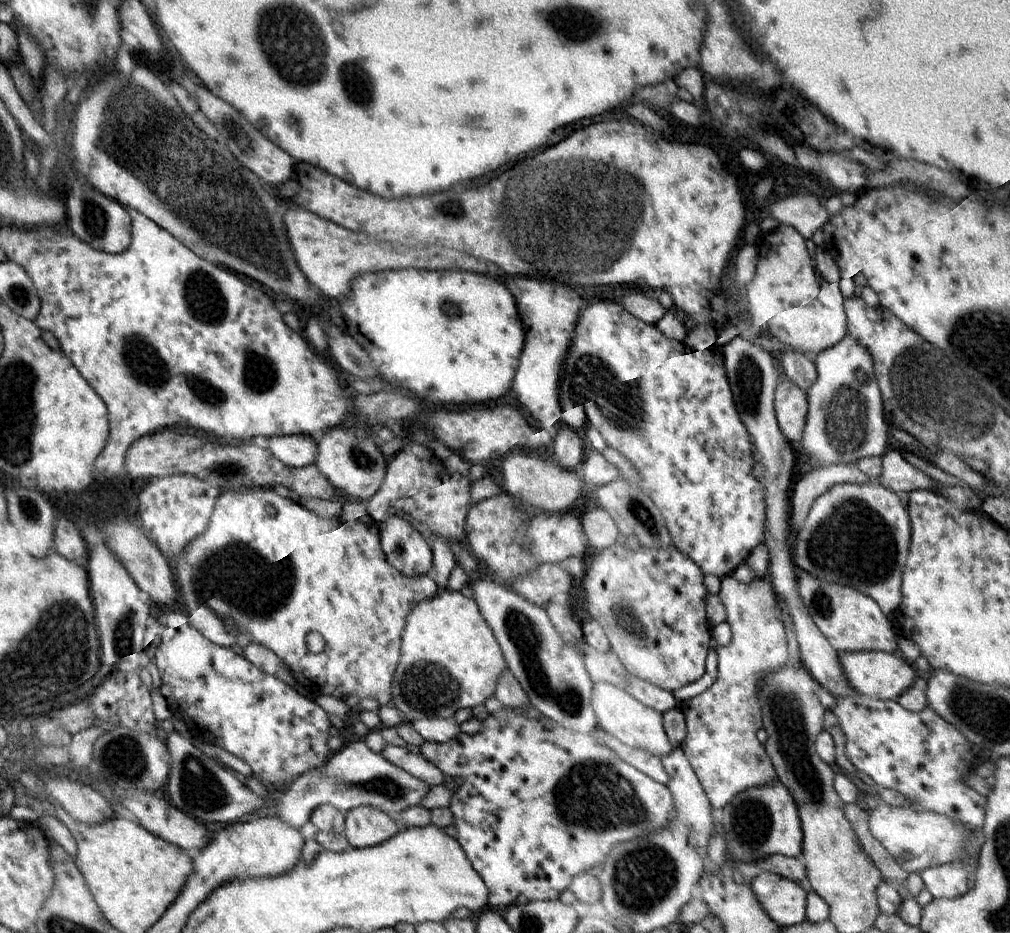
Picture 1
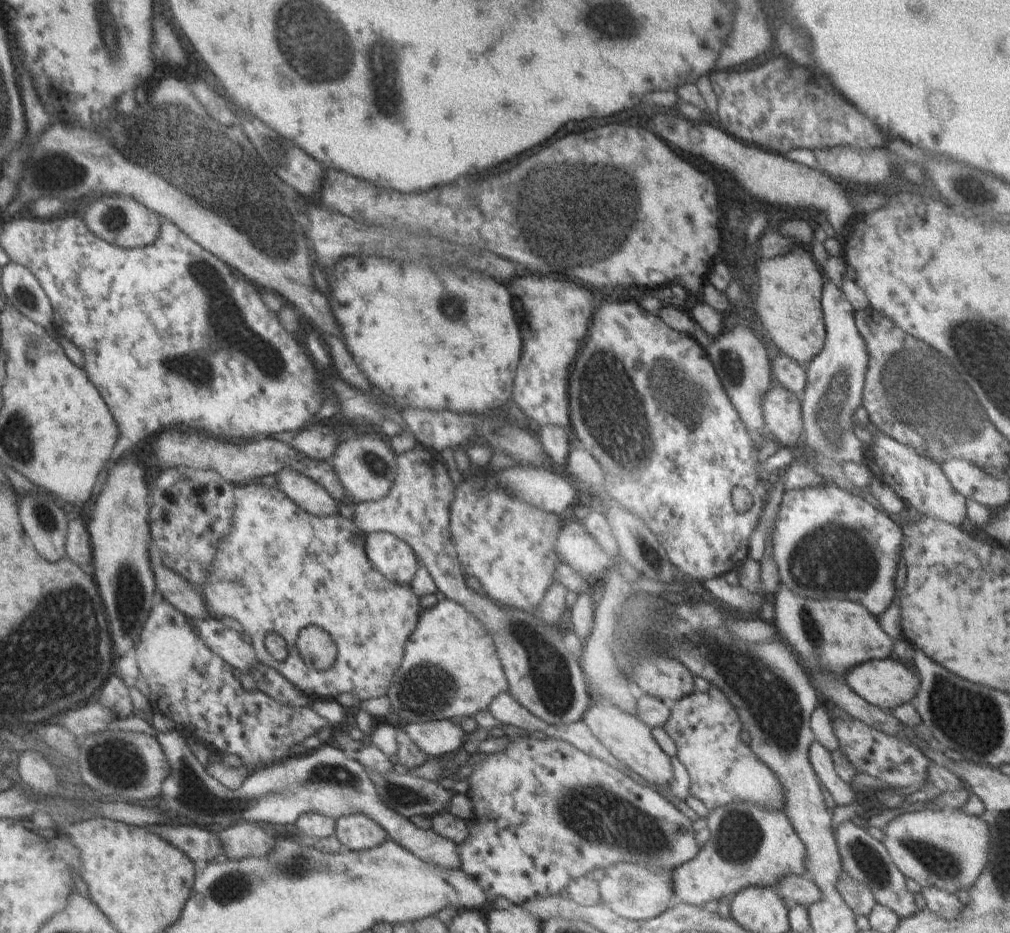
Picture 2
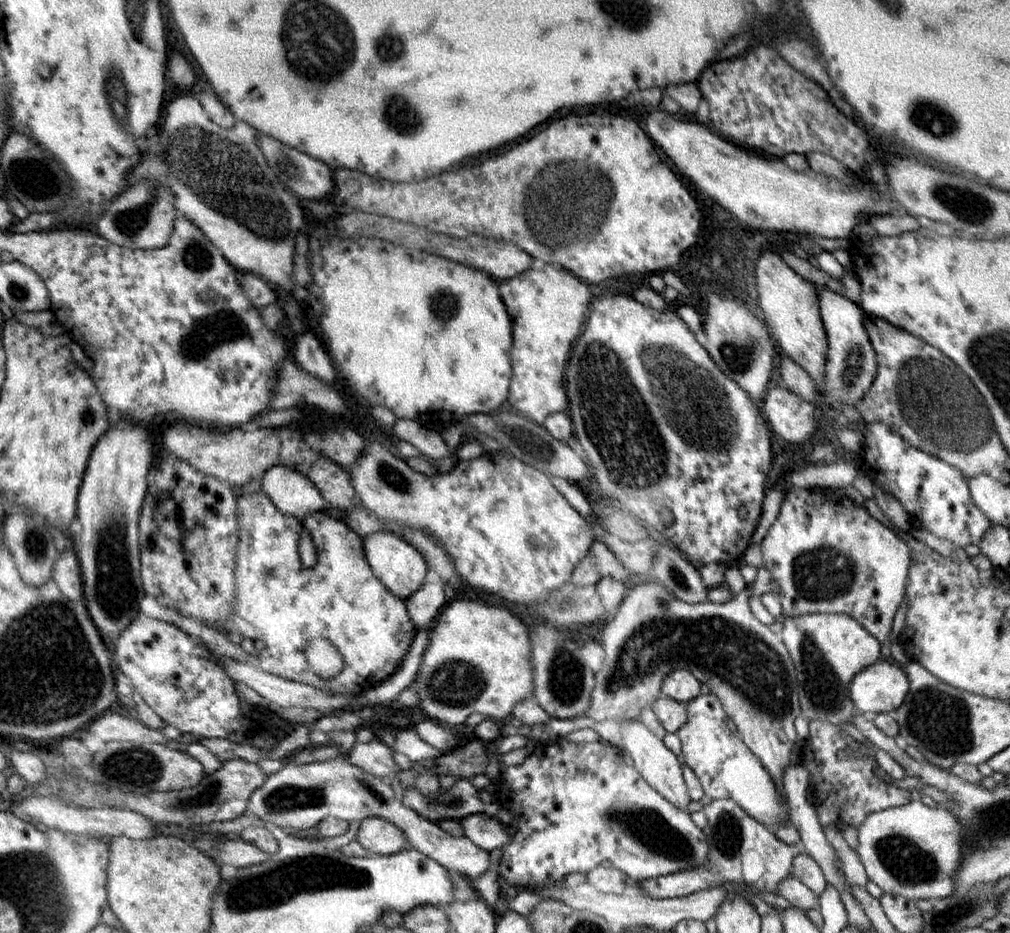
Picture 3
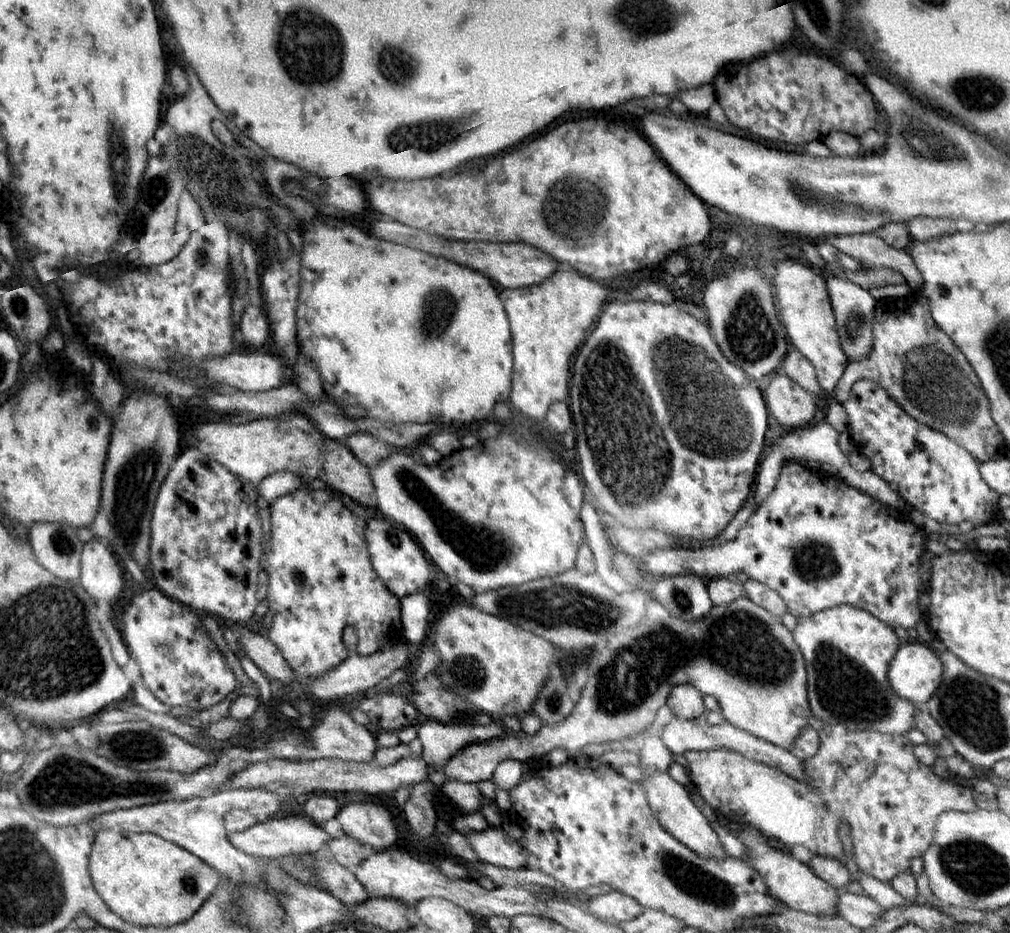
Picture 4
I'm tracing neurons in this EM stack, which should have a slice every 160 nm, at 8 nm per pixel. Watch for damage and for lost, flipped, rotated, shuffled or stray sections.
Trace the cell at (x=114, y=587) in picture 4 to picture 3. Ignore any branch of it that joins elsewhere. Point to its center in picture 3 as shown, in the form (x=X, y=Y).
(x=67, y=574)

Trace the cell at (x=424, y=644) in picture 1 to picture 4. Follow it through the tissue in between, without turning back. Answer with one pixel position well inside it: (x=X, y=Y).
(x=499, y=668)

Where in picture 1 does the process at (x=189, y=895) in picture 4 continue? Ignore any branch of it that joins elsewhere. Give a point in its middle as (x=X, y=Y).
(x=135, y=877)

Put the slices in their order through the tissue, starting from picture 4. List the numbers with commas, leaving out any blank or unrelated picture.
4, 3, 2, 1

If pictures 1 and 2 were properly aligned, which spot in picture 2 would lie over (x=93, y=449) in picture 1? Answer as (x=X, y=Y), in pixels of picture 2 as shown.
(x=102, y=444)

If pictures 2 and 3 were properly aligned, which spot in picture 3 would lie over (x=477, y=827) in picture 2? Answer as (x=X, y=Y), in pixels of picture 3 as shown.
(x=496, y=824)

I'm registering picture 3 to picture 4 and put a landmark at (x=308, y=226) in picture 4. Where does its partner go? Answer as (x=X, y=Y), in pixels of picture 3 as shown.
(x=298, y=223)

